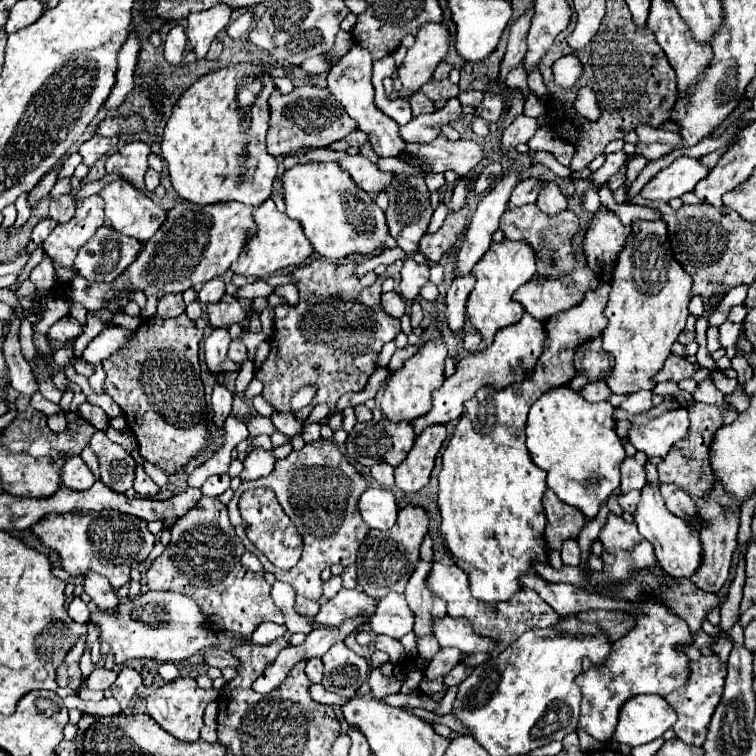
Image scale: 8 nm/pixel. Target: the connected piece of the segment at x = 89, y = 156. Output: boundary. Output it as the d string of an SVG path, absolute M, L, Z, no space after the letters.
M93 136L91 140L83 142L79 146L79 154L83 156L83 164L87 166L93 166L99 158L103 158L115 144L118 144L119 136L114 137L103 137Z

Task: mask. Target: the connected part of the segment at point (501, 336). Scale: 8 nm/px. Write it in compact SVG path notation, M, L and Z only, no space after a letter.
M523 314L521 322L499 330L499 334L495 334L495 340L491 346L463 356L457 362L455 374L451 378L447 378L439 390L435 390L431 410L423 418L415 418L415 422L409 422L415 430L415 434L419 436L427 426L449 424L449 422L457 420L463 414L463 404L467 400L471 400L481 386L491 384L501 390L513 382L521 382L525 378L525 374L531 370L531 366L535 366L537 358L541 356L543 340L545 340L543 322L531 318L529 314Z

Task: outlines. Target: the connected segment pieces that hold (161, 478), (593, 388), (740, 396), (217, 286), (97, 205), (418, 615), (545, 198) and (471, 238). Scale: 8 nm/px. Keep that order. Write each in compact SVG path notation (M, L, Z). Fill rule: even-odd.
M145 461L143 463L143 467L145 472L159 487L162 487L168 483L167 475L153 464Z
M595 380L595 382L589 382L587 386L583 386L579 390L579 394L587 402L601 402L601 400L607 400L611 396L611 390L607 388L607 384L603 380Z
M737 390L737 392L729 394L725 400L727 400L727 402L729 402L737 412L747 410L747 406L749 406L749 396L747 396L743 390Z
M213 278L211 282L203 284L203 288L199 290L199 302L203 304L209 304L209 302L219 302L225 294L225 284L221 278Z
M99 196L81 198L81 200L77 200L75 218L67 224L53 228L51 234L43 242L43 248L49 256L59 260L63 266L73 268L73 260L77 256L77 250L103 224L105 224L103 198L99 198Z
M419 558L409 582L407 582L407 604L415 612L415 636L431 636L431 622L435 618L445 616L445 602L441 598L435 598L431 590L427 590L425 582L431 572L433 562L425 562Z
M543 182L543 190L539 192L537 206L543 214L555 216L567 208L567 198L561 194L559 186L555 186L553 182Z
M511 168L509 174L503 176L477 204L477 210L469 222L469 228L457 252L455 270L453 270L455 278L469 274L471 268L489 250L491 236L499 228L499 218L507 208L507 202L515 184L517 184L517 168Z

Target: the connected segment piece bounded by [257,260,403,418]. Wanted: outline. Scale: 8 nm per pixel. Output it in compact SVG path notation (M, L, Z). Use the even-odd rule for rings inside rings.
M313 260L293 270L301 300L297 306L281 304L275 308L271 352L257 372L257 378L263 382L263 398L277 412L291 412L291 396L305 384L317 386L317 396L311 406L295 414L297 418L307 418L319 402L335 408L343 394L365 388L369 376L375 372L375 360L383 344L401 332L399 320L385 314L379 302L383 280L391 272L399 272L401 264L403 260L393 262L385 276L379 276L371 288L363 288L353 276L355 262L335 266L327 260Z

